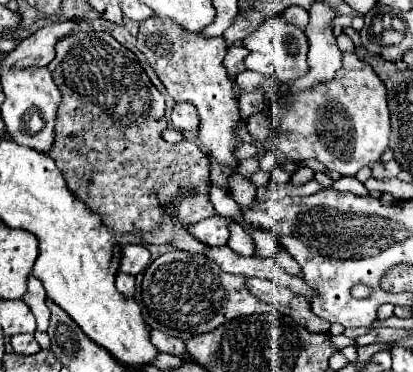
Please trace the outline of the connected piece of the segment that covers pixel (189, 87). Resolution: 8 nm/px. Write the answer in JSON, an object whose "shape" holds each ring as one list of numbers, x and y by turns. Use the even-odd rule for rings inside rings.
{"shape":[[151,16,139,26,137,48,147,56,147,64,157,72,159,80,167,88,169,96,175,102,189,102,197,108,201,126,199,126,199,142,205,152,217,160,221,166,229,168,231,174,237,172,241,160,235,156,235,148,239,144,237,130,243,122,239,100,233,92,233,82,223,68,223,56,227,52,227,44,223,38,201,38,183,30,179,24]]}

